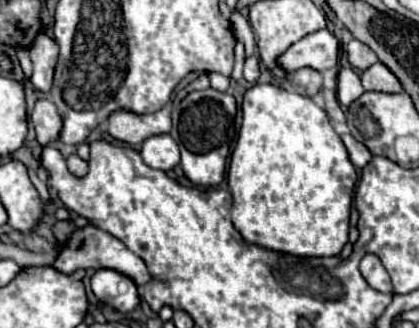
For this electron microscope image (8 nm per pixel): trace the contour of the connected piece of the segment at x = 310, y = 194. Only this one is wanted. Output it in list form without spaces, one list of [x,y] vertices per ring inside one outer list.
[[[254,84],[242,102],[242,128],[232,152],[228,186],[234,198],[230,216],[234,228],[260,248],[304,258],[338,256],[348,242],[350,208],[356,186],[356,168],[348,152],[328,122],[328,116],[308,96],[288,92],[274,84]]]

